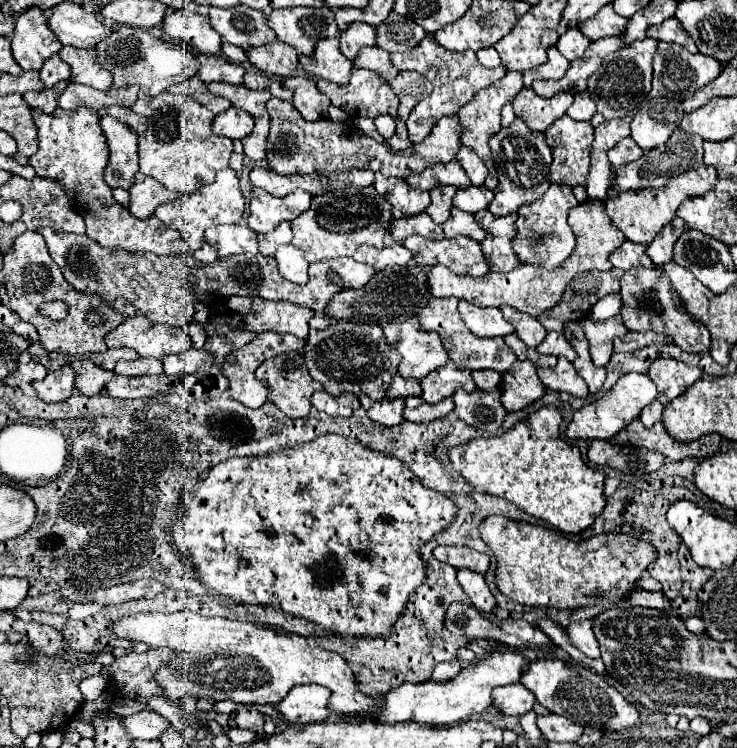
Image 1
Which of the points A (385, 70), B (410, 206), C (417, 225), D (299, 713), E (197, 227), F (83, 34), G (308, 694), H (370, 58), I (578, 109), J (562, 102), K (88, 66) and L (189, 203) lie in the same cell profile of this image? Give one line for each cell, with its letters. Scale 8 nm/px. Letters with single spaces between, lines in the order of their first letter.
A H
B
C
D G
E L
F
I
J
K

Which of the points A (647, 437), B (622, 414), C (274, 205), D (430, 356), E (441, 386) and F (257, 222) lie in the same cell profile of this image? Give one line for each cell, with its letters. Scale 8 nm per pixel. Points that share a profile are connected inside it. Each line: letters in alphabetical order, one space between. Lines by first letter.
A
B
C F
D
E

